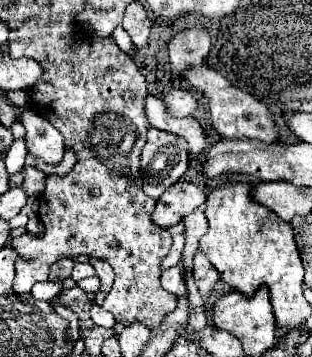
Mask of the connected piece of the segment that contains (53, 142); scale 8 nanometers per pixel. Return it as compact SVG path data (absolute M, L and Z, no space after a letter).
M26 108L24 114L20 116L20 122L26 128L28 154L50 166L58 166L64 158L62 134L34 108Z

